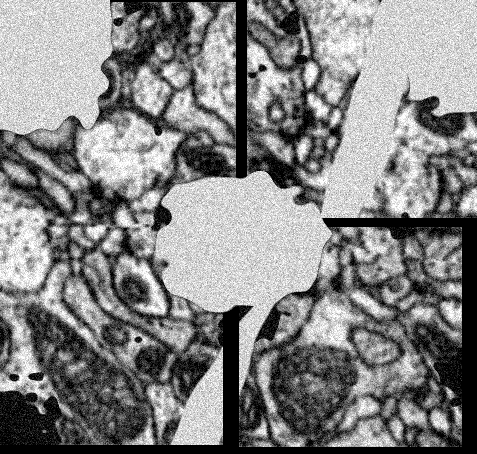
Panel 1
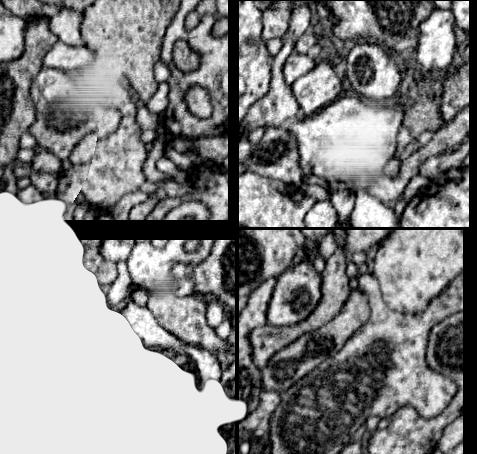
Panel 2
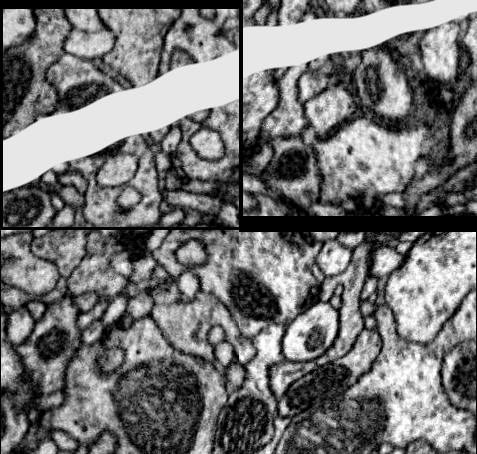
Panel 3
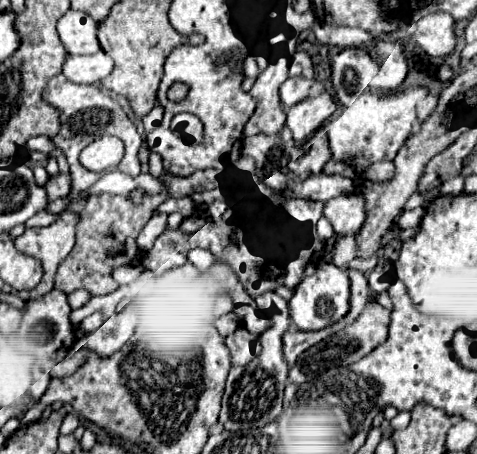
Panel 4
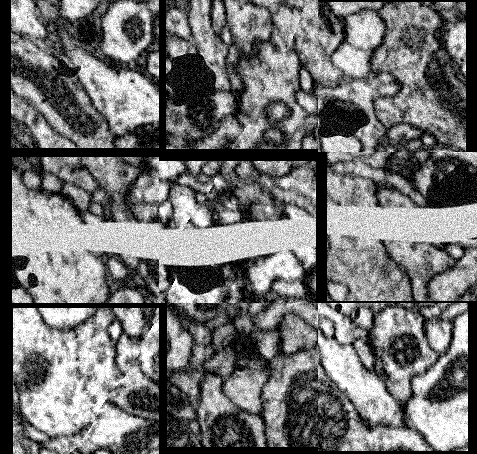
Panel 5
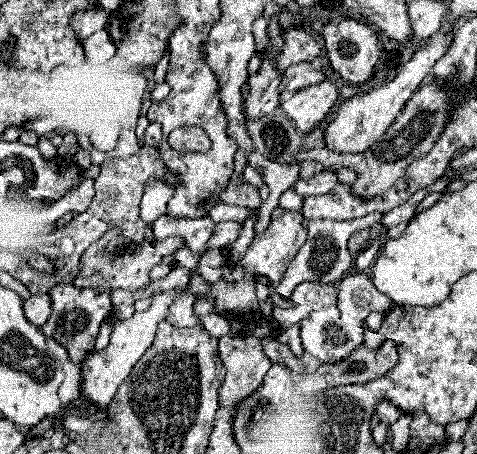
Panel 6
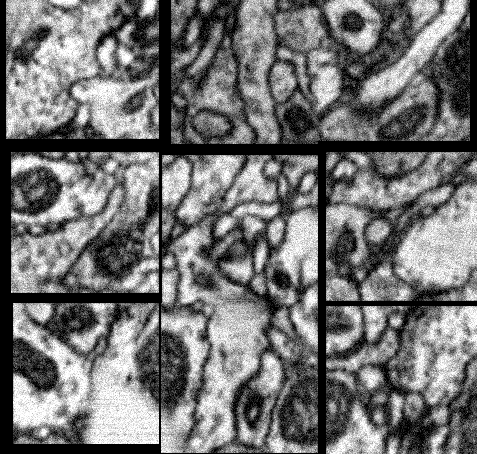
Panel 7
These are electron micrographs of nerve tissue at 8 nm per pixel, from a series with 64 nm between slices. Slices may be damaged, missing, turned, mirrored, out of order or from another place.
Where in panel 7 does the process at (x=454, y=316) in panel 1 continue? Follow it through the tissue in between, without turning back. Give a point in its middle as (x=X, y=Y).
(x=40, y=309)

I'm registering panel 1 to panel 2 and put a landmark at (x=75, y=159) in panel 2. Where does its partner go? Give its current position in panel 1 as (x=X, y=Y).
(x=426, y=160)

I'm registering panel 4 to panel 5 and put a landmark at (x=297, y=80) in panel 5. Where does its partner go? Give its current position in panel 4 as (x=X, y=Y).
(x=167, y=94)

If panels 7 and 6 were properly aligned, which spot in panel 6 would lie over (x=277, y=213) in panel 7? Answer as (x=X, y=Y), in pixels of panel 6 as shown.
(x=262, y=219)

